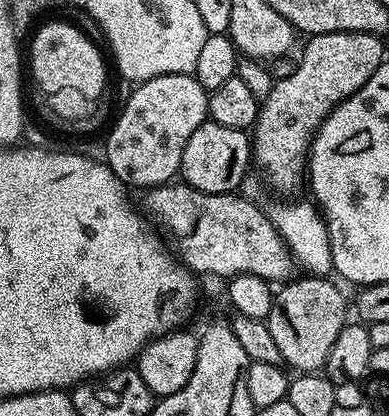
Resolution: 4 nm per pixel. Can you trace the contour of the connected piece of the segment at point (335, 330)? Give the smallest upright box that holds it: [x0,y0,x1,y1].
[266,276,347,373]

